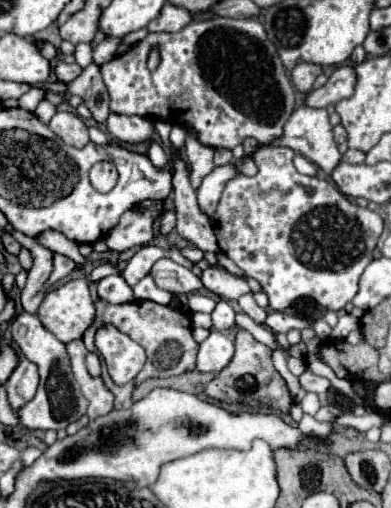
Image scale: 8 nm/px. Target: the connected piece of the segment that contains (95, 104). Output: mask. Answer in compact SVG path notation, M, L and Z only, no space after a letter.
M90 64L88 68L84 68L78 78L74 78L72 82L66 84L66 90L68 90L68 94L76 94L84 100L84 104L88 106L88 110L92 112L92 118L96 122L100 122L100 124L106 122L106 118L110 116L108 92L100 78L100 68L96 64Z

